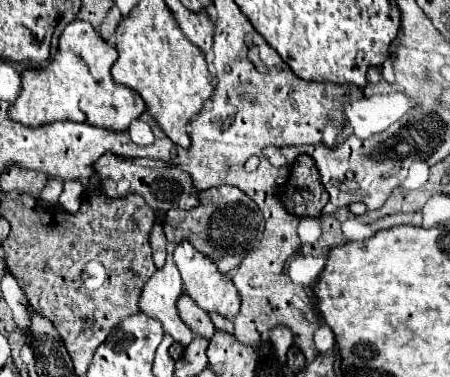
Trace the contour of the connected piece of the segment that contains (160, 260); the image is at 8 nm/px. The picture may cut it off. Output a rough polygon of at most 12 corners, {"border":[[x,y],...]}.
{"border":[[157,221],[151,231],[155,267],[165,263],[167,239]]}

